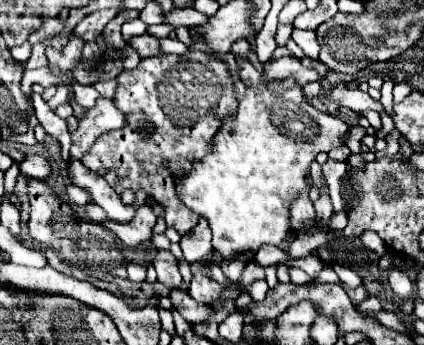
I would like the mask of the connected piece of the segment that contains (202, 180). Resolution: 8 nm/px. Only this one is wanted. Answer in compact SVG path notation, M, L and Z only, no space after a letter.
M286 55L276 61L266 63L266 75L264 83L266 85L272 77L282 79L282 77L294 77L296 86L282 95L268 95L268 93L254 93L248 91L244 101L238 103L238 113L234 119L228 119L224 123L224 129L216 135L216 151L204 157L202 161L192 165L192 171L178 177L178 197L184 201L186 207L192 207L192 211L204 215L210 223L212 229L212 247L222 255L222 257L238 257L238 255L256 255L258 247L264 243L270 245L284 245L292 241L294 231L290 225L290 215L288 207L284 207L286 197L288 199L298 199L302 189L306 187L306 177L308 177L308 167L316 159L318 153L322 151L332 151L338 147L344 147L344 137L350 131L350 127L340 121L334 115L322 113L316 107L308 105L300 90L304 85L312 81L321 79L316 69L304 67L298 57Z

